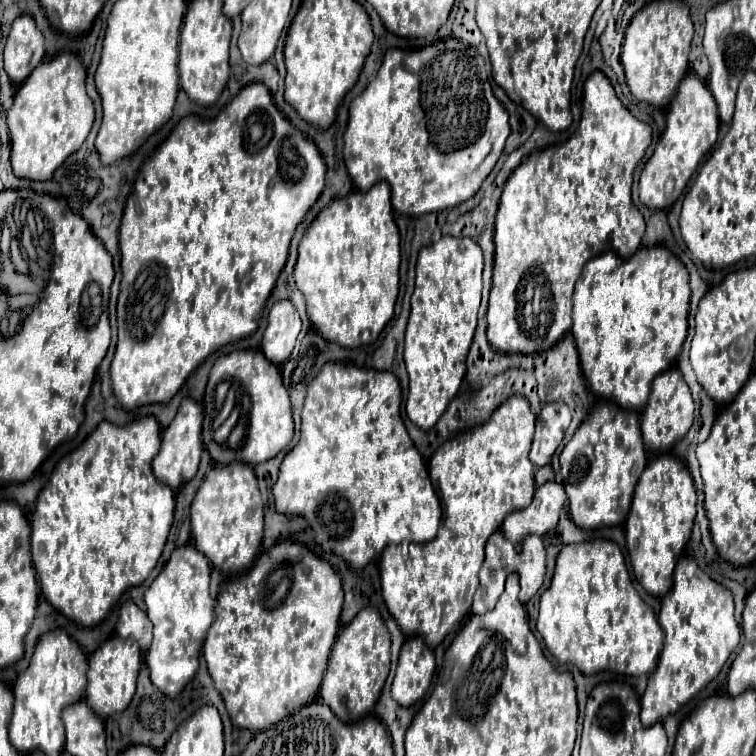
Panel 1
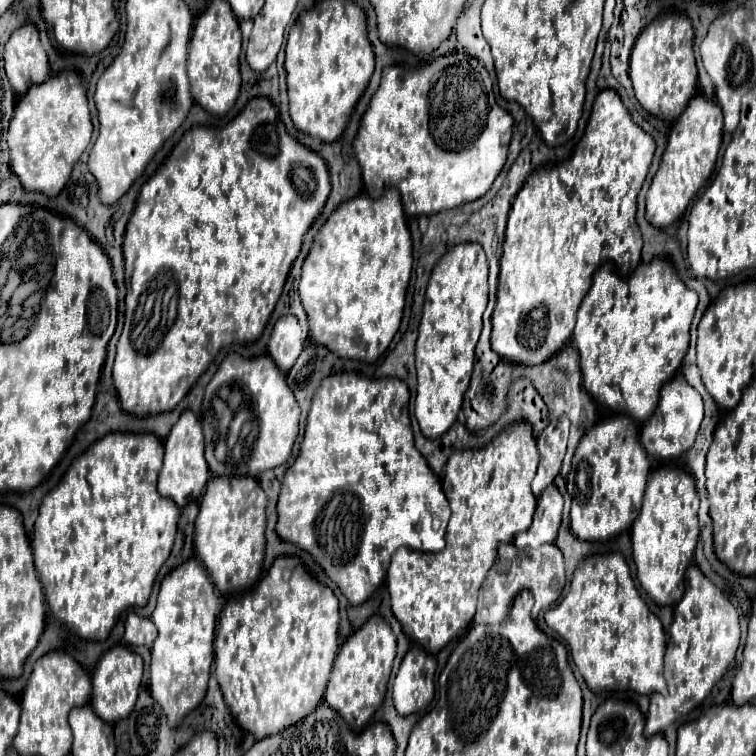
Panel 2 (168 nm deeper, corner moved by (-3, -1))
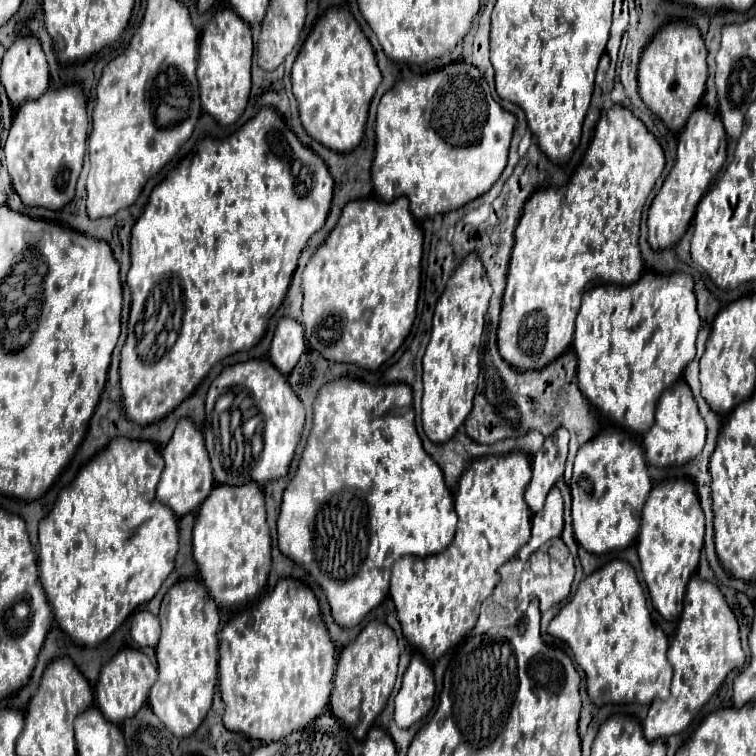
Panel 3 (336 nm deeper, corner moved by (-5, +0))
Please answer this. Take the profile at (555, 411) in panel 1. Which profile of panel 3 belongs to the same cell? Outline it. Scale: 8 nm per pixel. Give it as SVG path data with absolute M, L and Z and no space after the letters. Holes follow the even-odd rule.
M559 426L551 436L545 438L539 456L531 458L533 478L525 494L531 512L543 508L549 490L563 476L565 460L567 460L567 444L569 444L569 432L563 426Z

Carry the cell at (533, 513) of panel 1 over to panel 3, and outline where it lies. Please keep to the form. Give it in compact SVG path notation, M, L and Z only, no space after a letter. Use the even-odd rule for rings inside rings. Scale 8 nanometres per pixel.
M551 488L545 506L533 514L533 530L529 542L519 550L519 560L527 560L541 544L563 532L563 498L559 488Z

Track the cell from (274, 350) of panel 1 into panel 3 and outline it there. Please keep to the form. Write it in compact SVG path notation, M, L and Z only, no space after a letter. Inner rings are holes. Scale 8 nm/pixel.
M281 318L269 350L269 360L275 364L275 368L279 368L279 372L283 372L285 376L291 374L291 368L295 368L305 348L307 346L301 322L293 318Z

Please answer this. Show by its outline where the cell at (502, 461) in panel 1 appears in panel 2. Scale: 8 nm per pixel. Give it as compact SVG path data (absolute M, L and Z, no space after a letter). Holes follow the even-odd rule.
M513 425L493 439L485 449L455 451L445 467L443 491L449 499L451 516L447 527L447 547L441 553L421 553L411 549L397 549L387 570L386 587L390 594L391 607L403 633L429 653L439 653L451 639L461 635L471 627L475 617L475 605L479 589L493 567L497 557L497 547L501 543L511 543L517 533L531 525L537 499L531 491L531 481L539 465L539 453L535 447L535 437L529 425Z

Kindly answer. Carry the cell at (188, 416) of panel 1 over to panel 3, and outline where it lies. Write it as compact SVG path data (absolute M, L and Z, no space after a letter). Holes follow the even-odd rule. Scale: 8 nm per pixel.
M181 418L177 422L173 438L163 450L163 458L165 458L165 468L157 486L157 498L163 500L163 504L167 504L175 512L175 516L181 518L187 512L197 510L215 486L203 434L189 418Z

